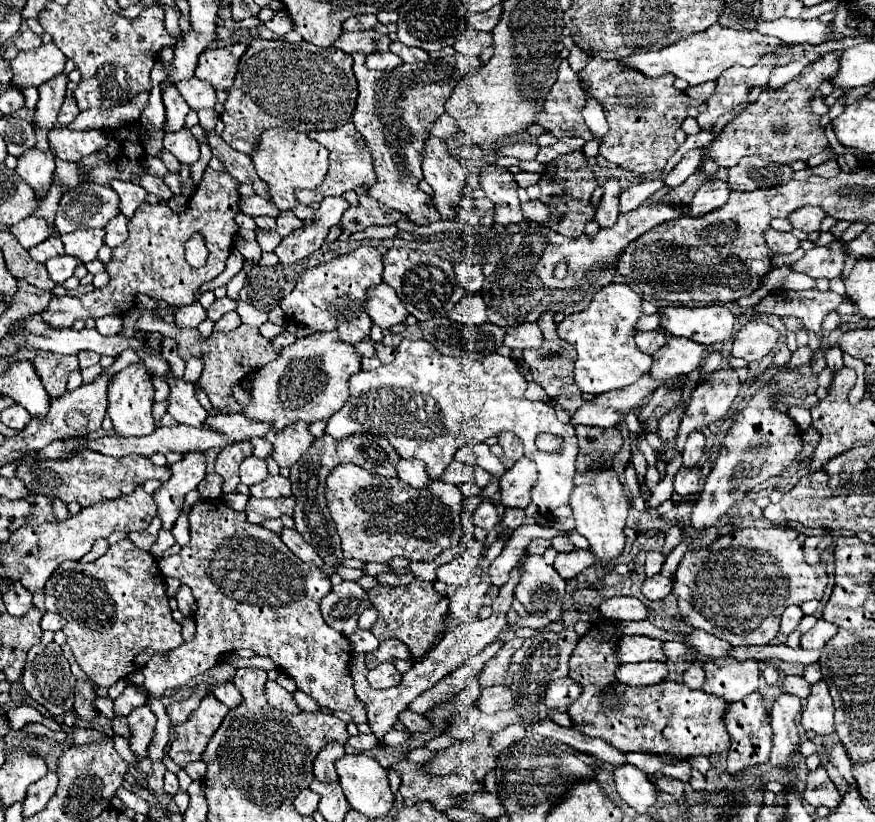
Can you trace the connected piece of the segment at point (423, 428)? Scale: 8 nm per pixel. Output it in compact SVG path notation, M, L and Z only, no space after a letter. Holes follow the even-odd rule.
M403 340L397 348L395 360L391 364L385 364L377 370L369 372L357 372L349 378L351 384L351 396L345 402L345 406L331 414L327 420L325 432L329 432L331 438L347 438L353 434L375 434L387 438L397 454L405 458L419 458L425 462L425 470L433 478L441 478L445 468L451 464L455 452L463 447L475 446L479 442L485 442L489 436L499 436L503 430L513 432L523 440L525 456L533 460L539 468L539 480L533 488L533 504L539 506L539 514L547 520L555 518L567 518L571 516L569 496L575 488L573 476L575 476L575 458L577 458L577 436L575 428L571 424L563 424L557 420L553 406L547 402L531 402L525 398L527 380L518 370L518 365L513 358L505 358L499 354L489 354L481 360L471 358L451 358L443 356L433 344L425 340ZM541 432L549 432L555 436L561 436L563 450L555 454L545 454L535 448L535 436Z

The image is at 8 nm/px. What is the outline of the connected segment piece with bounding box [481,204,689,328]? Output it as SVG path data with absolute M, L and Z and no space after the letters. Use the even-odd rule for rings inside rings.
M643 204L631 212L621 214L615 226L599 228L599 232L593 238L587 234L569 238L559 232L553 232L543 224L533 224L525 232L511 234L509 250L501 258L495 272L485 278L485 284L481 288L481 296L487 304L489 322L509 328L521 322L535 322L547 310L561 312L565 316L585 310L591 304L593 294L597 294L597 290L613 282L617 274L617 262L623 250L633 240L637 240L641 234L649 232L657 224L687 214L687 204ZM559 262L567 264L567 276L563 280L557 280L553 274Z

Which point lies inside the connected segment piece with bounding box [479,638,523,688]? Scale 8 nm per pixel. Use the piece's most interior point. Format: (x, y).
(494, 671)

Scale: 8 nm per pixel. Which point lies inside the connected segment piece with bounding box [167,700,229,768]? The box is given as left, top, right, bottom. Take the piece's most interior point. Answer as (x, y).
(191, 738)

